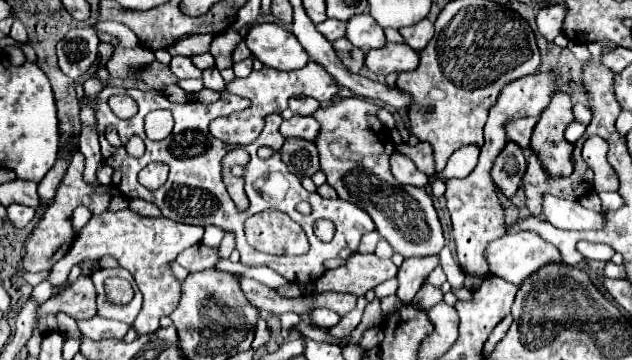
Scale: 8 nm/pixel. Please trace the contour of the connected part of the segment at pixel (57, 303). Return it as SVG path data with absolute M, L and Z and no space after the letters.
M80 276L68 290L50 298L38 309L38 318L50 312L64 312L74 320L88 320L96 316L96 290L88 276Z

